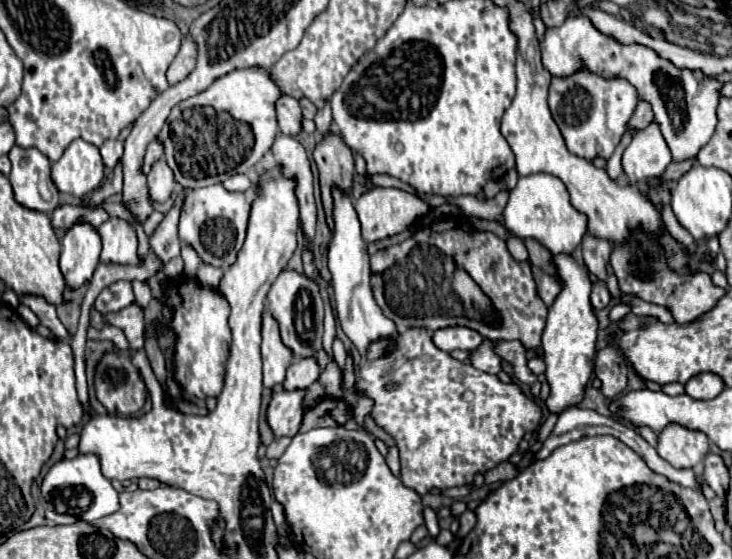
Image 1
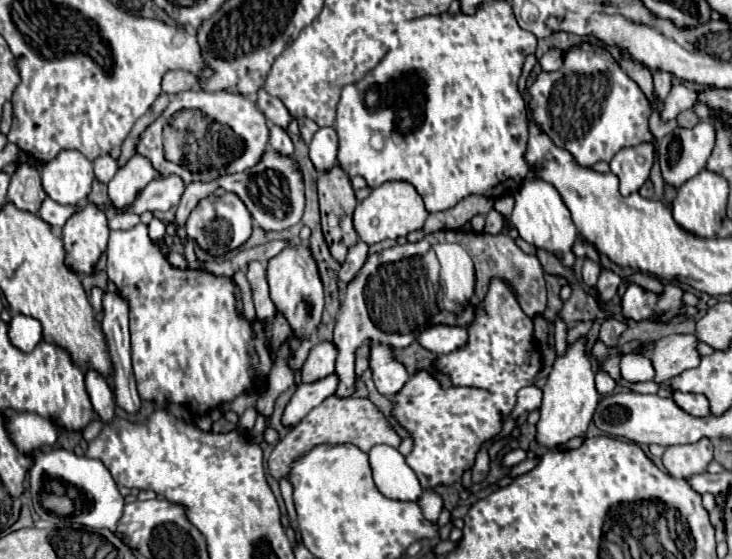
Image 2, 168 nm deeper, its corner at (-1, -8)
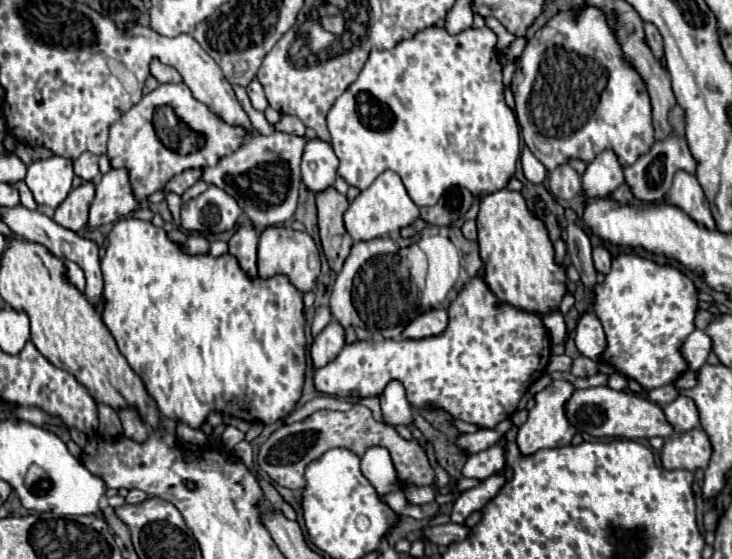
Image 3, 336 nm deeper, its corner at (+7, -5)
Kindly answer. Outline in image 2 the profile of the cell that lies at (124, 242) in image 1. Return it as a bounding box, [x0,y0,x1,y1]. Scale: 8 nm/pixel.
[107,225,289,415]

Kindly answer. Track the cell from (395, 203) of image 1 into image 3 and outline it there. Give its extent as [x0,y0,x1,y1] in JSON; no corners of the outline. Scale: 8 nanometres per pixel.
[345,170,419,242]

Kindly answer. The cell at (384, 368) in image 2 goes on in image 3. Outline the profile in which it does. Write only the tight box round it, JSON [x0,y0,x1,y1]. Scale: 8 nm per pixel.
[381,380,413,426]

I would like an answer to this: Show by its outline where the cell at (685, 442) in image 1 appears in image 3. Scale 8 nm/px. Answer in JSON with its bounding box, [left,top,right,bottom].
[661,430,711,470]

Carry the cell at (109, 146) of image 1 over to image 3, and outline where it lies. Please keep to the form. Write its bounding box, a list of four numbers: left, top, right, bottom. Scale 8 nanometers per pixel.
[73,152,99,182]

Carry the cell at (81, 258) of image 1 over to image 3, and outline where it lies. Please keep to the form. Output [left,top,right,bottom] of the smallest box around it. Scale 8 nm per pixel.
[53,182,95,234]

